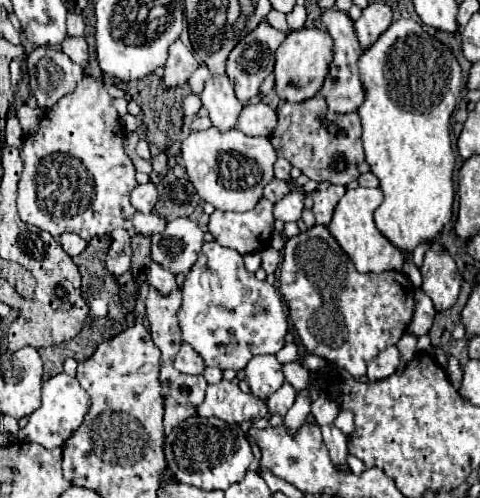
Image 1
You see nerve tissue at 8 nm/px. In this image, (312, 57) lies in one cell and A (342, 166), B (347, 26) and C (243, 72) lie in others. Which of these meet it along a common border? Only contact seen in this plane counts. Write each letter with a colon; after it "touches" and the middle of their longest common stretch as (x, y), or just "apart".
A: touches (299, 101)
B: touches (331, 56)
C: touches (277, 50)

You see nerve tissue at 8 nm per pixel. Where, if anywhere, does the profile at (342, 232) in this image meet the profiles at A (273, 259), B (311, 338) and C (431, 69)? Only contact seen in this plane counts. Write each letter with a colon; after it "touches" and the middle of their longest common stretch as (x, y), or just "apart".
A: apart
B: touches (353, 261)
C: touches (379, 228)

